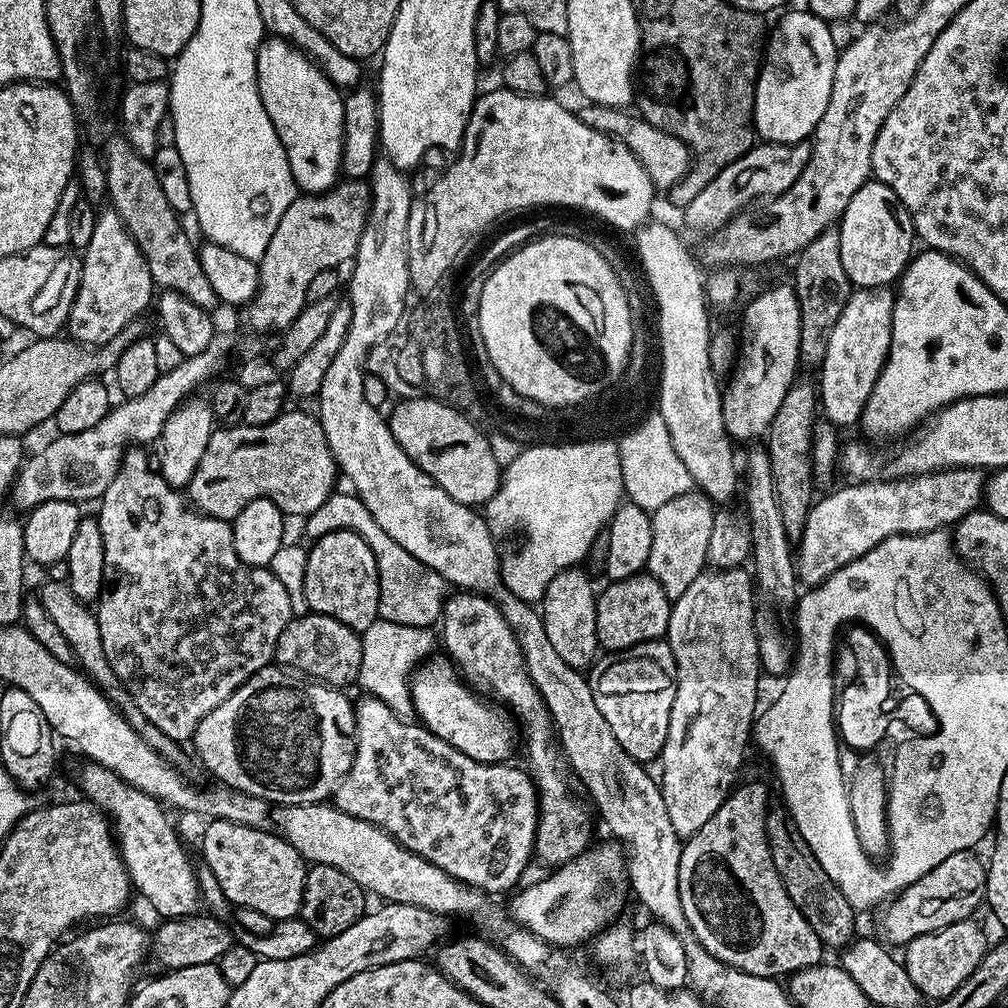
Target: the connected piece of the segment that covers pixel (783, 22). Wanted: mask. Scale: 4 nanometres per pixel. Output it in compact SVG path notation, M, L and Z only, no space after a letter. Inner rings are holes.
M785 11L776 29L771 29L766 40L766 51L760 65L760 77L756 83L754 98L754 122L761 141L770 144L798 144L807 141L815 132L822 114L826 114L826 102L830 102L830 90L834 86L834 66L838 55L836 40L827 23L812 12Z

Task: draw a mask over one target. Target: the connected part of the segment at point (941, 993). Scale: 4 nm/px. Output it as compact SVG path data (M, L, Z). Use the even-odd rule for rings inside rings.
M975 919L954 922L934 933L922 934L914 938L913 941L903 949L902 963L906 974L910 974L910 979L914 981L914 986L918 986L921 997L930 998L929 1001L935 1002L946 999L982 962L984 955L988 953L990 939L975 924Z

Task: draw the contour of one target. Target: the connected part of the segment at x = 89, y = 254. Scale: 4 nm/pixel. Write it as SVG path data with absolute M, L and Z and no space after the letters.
M111 206L105 207L97 215L94 222L94 234L90 237L90 246L82 250L80 266L80 285L74 298L74 306L68 315L67 331L72 332L104 332L115 334L120 332L132 320L140 320L143 312L149 311L154 300L154 285L150 278L150 266L146 266L146 258L142 258L142 250L134 242L134 238L124 228L122 218Z

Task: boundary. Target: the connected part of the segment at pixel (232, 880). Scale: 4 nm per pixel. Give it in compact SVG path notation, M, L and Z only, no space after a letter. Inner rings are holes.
M208 820L205 825L204 837L200 840L200 848L204 851L203 863L210 874L218 878L218 886L222 886L222 894L226 894L229 905L259 910L274 922L300 915L300 902L308 868L304 857L298 854L298 850L294 850L294 846L290 846L290 842L272 832L263 832L261 828L242 826L229 820Z

